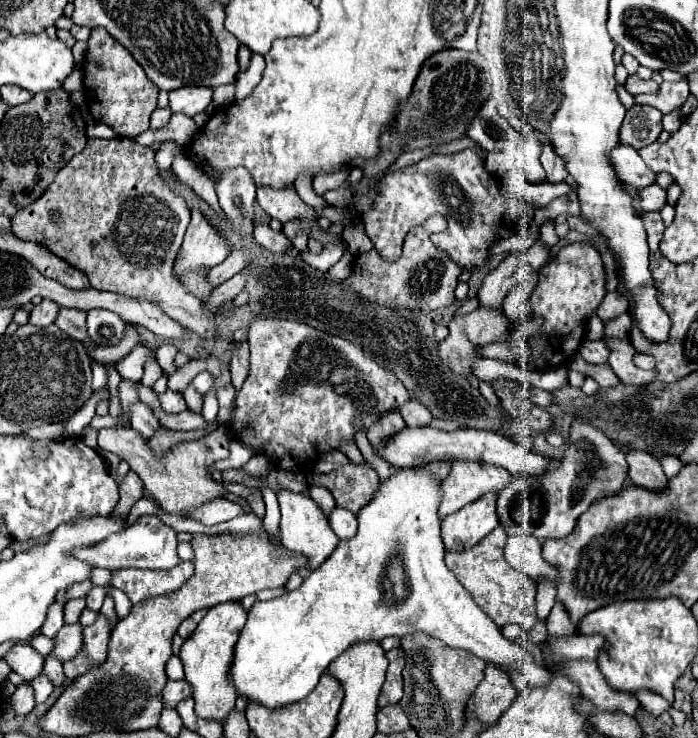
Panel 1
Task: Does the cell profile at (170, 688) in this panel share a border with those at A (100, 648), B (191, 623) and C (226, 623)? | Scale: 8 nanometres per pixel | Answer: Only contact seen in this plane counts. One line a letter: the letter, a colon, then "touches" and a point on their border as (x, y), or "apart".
A: apart
B: apart
C: touches (190, 686)

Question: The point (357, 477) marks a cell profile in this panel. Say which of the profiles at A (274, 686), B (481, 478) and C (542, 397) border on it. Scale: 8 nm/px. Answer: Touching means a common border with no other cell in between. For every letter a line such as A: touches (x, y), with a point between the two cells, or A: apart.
A: touches (370, 498)
B: apart
C: apart

